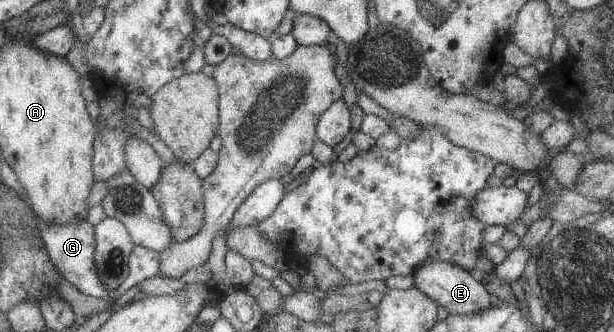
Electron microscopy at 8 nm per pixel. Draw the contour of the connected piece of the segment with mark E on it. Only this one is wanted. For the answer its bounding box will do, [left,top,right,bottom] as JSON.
[411,262,491,315]

